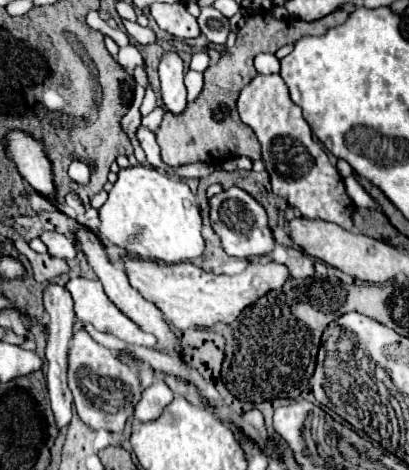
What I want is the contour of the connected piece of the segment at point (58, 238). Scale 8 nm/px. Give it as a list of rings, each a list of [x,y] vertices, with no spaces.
[[[44,231],[40,235],[40,239],[46,243],[50,255],[58,257],[58,259],[74,259],[76,255],[76,245],[74,241],[70,241],[66,235],[56,233],[56,231]]]

